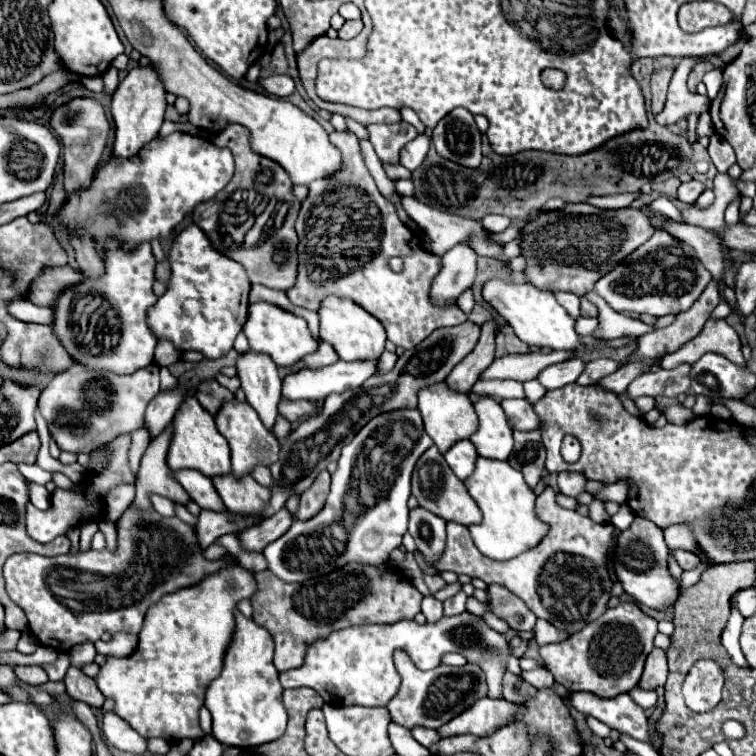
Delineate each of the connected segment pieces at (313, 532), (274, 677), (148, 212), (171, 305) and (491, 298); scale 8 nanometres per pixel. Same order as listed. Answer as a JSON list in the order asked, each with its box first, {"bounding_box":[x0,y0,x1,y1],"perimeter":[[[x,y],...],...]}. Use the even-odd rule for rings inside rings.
[{"bounding_box":[264,409,432,583],"perimeter":[[[396,409],[390,413],[376,415],[368,421],[342,449],[338,459],[338,469],[332,475],[332,489],[326,505],[308,521],[294,521],[292,527],[276,541],[264,549],[268,569],[288,583],[300,583],[318,575],[328,575],[334,569],[342,569],[346,563],[380,565],[388,561],[392,549],[402,545],[402,537],[408,529],[408,497],[410,497],[410,475],[418,457],[432,447],[432,439],[424,431],[422,417],[418,409]]]},{"bounding_box":[204,609,286,747],"perimeter":[[[236,609],[236,627],[224,655],[224,667],[218,679],[206,689],[204,705],[212,715],[212,735],[226,747],[258,747],[276,741],[286,731],[286,709],[282,705],[282,685],[272,663],[272,635],[244,617]]]},{"bounding_box":[58,131,234,249],"perimeter":[[[178,131],[164,139],[154,139],[132,159],[110,157],[94,175],[92,187],[84,191],[84,195],[76,195],[72,203],[64,203],[58,217],[68,233],[68,219],[80,215],[84,225],[92,227],[92,235],[96,235],[100,249],[110,237],[120,239],[124,249],[134,249],[144,241],[168,237],[198,203],[222,191],[232,175],[234,159],[228,149],[220,149],[202,137]]]},{"bounding_box":[148,225,250,359],"perimeter":[[[188,225],[174,237],[168,261],[172,269],[168,289],[148,311],[148,325],[154,329],[154,335],[172,341],[180,351],[200,351],[208,359],[226,355],[248,317],[250,281],[246,271],[240,263],[220,255],[196,225]],[[188,299],[194,299],[198,305],[186,305]]]},{"bounding_box":[482,279,582,351],"perimeter":[[[490,279],[482,287],[484,301],[514,329],[516,337],[528,345],[538,345],[544,349],[574,351],[582,349],[580,337],[574,331],[574,319],[556,301],[552,291],[542,291],[530,283],[510,283],[504,279]]]}]

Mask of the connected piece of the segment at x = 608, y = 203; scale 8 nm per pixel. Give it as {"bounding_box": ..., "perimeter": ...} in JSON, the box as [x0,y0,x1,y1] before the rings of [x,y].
{"bounding_box":[590,195,634,209],"perimeter":[[[608,195],[608,197],[590,199],[590,203],[600,209],[622,209],[622,207],[628,207],[632,201],[634,201],[634,195]]]}

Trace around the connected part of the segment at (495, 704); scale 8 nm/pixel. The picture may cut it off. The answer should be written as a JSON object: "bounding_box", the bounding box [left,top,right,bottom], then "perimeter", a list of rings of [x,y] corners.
{"bounding_box":[438,699,518,738],"perimeter":[[[480,699],[476,705],[470,706],[462,714],[458,715],[438,729],[442,738],[457,735],[476,735],[476,737],[488,737],[506,723],[506,719],[514,717],[518,713],[518,705],[508,703],[504,699]]]}

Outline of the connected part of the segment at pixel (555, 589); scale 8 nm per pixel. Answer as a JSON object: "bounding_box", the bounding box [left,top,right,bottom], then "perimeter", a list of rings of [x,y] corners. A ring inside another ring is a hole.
{"bounding_box":[440,487,616,635],"perimeter":[[[546,487],[546,491],[536,499],[536,515],[542,523],[548,525],[548,533],[544,535],[544,539],[530,551],[520,553],[518,557],[508,561],[484,557],[472,543],[468,527],[450,521],[446,525],[448,543],[444,559],[440,559],[440,571],[454,571],[456,575],[464,573],[468,577],[478,577],[486,585],[504,585],[510,593],[520,597],[538,619],[548,619],[550,623],[572,635],[606,611],[612,589],[612,579],[606,569],[606,553],[612,547],[616,533],[610,523],[598,525],[572,509],[558,507],[554,495],[556,493]],[[542,591],[548,591],[550,599],[544,601]]]}

